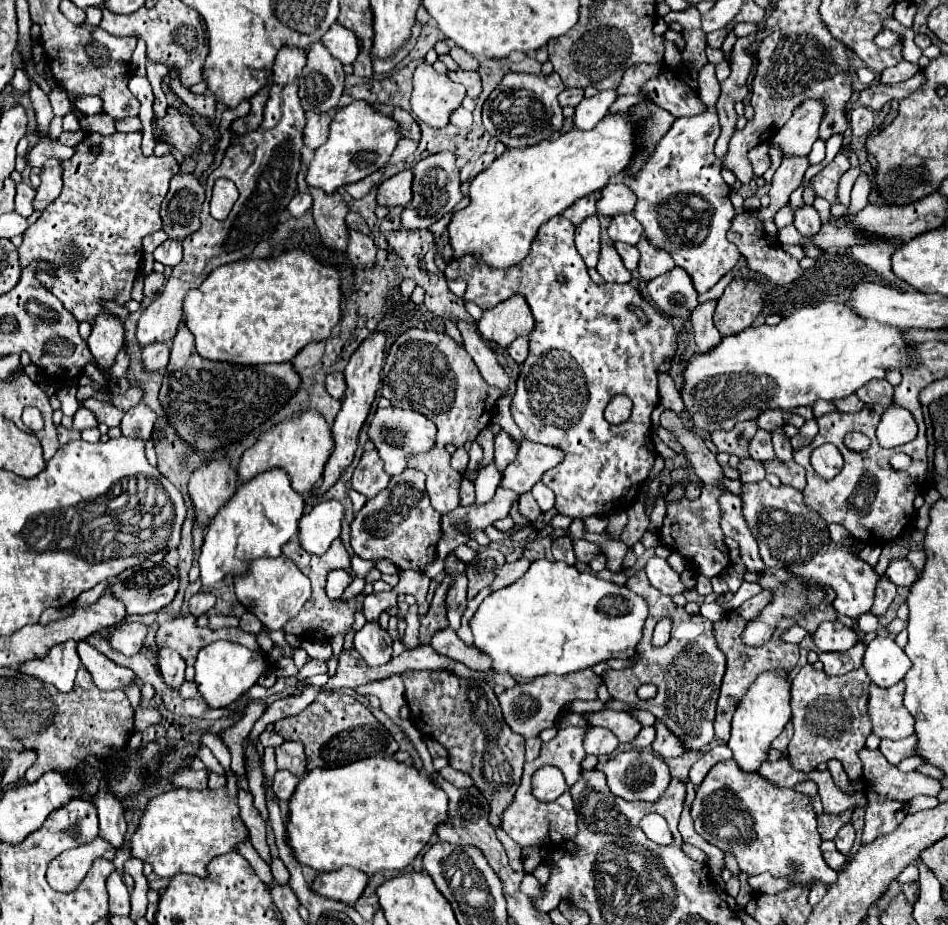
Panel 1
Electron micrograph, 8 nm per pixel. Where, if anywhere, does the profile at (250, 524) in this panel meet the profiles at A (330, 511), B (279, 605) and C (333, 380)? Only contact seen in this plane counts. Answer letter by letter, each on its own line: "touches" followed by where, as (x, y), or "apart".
A: touches (299, 520)
B: touches (254, 559)
C: apart

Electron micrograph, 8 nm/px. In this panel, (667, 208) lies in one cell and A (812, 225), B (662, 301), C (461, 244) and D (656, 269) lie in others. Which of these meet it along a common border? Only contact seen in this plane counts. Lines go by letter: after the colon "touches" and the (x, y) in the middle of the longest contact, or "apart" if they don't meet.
A: apart
B: touches (689, 277)
C: touches (632, 192)
D: touches (661, 249)

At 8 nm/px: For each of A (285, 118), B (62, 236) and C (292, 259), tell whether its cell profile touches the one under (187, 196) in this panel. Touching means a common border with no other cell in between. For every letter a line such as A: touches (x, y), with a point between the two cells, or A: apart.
A: touches (199, 214)
B: touches (163, 198)
C: apart

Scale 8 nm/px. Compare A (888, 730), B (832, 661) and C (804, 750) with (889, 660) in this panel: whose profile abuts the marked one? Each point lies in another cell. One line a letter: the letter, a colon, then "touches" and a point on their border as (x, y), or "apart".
A: touches (886, 686)
B: touches (863, 654)
C: touches (866, 673)

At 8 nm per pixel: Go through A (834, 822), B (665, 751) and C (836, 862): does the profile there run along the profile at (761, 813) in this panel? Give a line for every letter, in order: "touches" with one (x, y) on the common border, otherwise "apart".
A: touches (817, 828)
B: apart
C: touches (827, 864)

